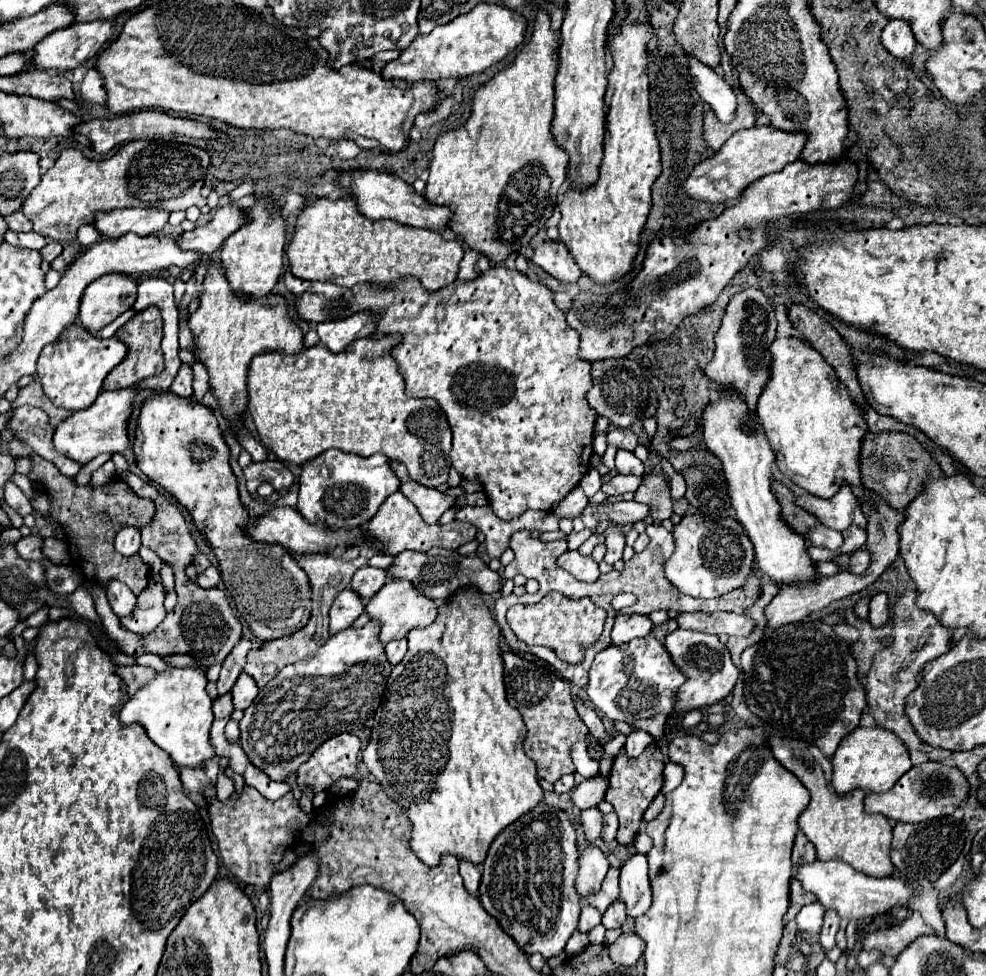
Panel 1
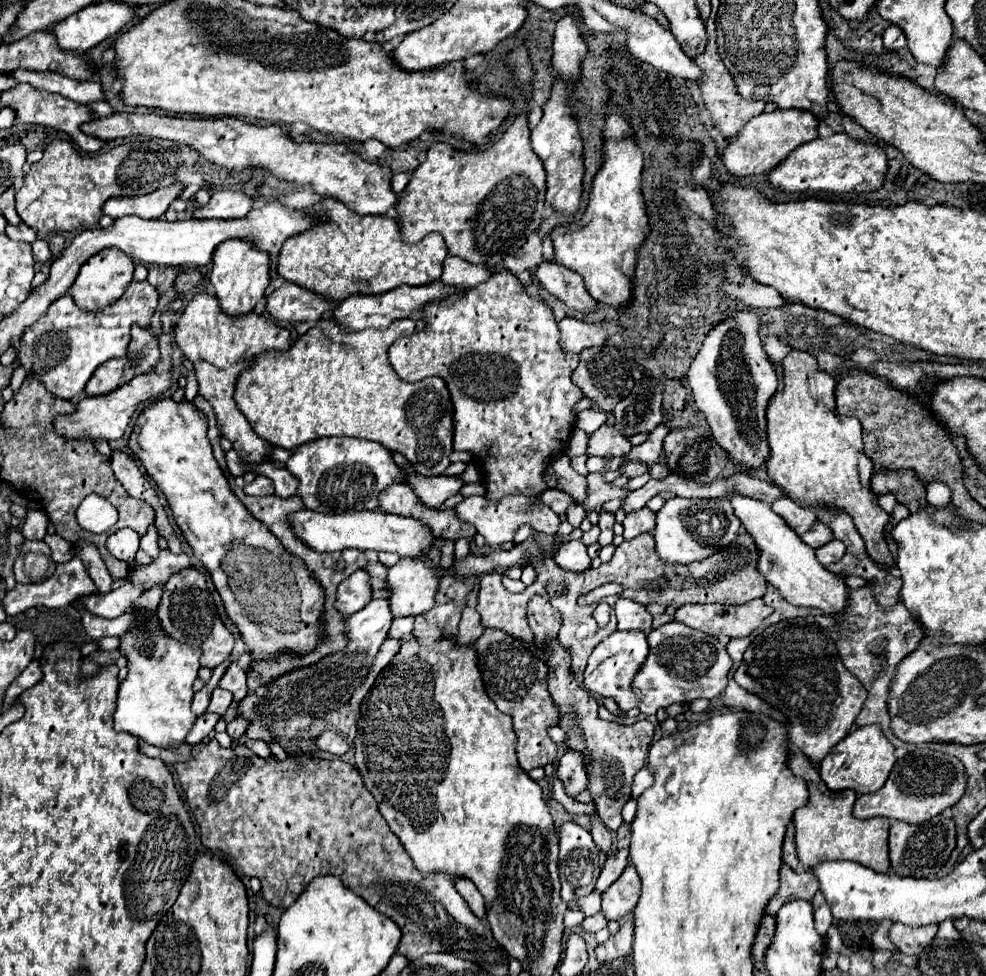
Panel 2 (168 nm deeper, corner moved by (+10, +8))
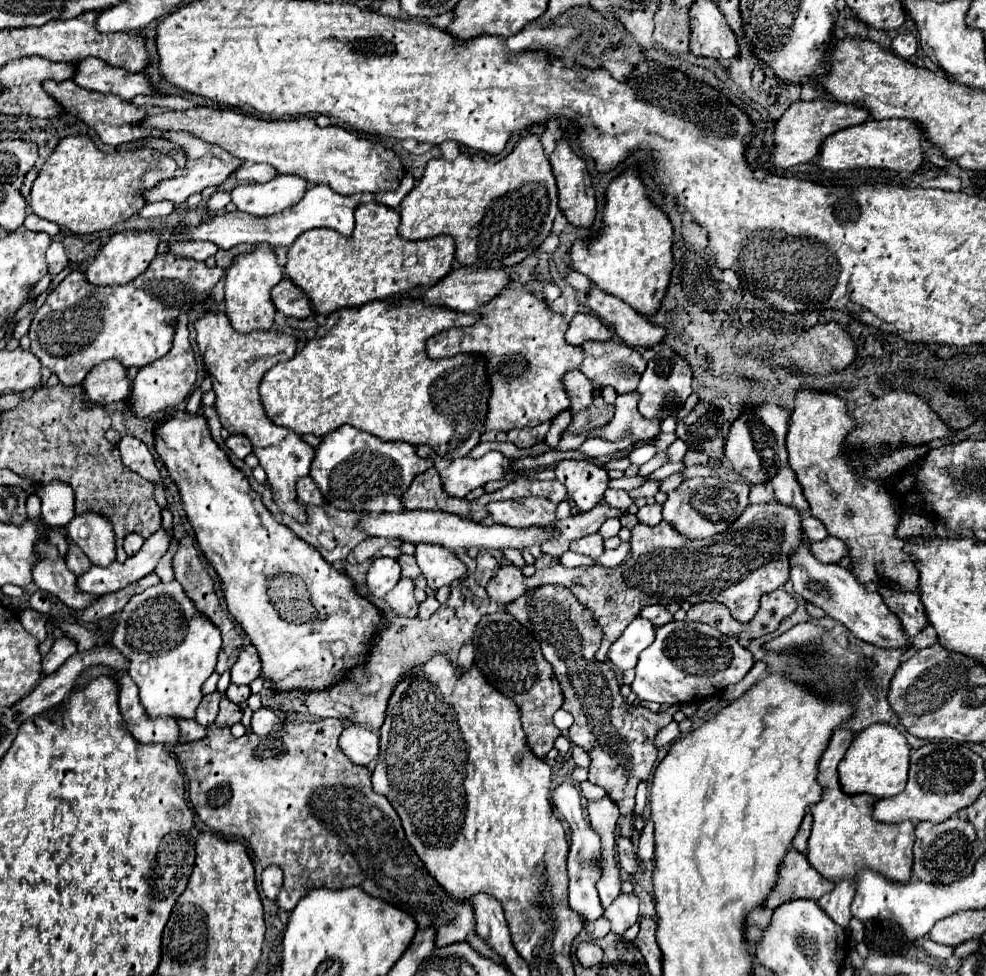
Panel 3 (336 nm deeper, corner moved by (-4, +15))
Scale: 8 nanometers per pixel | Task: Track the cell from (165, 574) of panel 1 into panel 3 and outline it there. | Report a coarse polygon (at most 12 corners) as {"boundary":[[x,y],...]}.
{"boundary":[[172,580],[110,634],[148,718],[194,718],[220,632]]}

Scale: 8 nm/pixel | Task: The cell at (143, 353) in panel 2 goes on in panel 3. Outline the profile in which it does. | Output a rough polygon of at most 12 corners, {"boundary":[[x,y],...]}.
{"boundary":[[106,360],[86,378],[84,394],[98,404],[130,394],[128,368]]}

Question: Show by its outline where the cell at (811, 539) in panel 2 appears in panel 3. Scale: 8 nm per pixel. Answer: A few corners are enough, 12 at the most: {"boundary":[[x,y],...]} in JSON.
{"boundary":[[814,516],[802,520],[802,532],[812,542],[828,538],[828,530]]}

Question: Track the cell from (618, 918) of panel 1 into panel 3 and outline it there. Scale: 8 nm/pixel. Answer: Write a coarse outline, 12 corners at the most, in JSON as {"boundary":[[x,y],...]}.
{"boundary":[[610,920],[588,922],[588,932],[602,938],[610,932]]}

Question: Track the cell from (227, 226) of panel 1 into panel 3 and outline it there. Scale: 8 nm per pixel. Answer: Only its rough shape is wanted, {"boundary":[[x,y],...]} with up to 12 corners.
{"boundary":[[298,176],[236,186],[238,210],[270,216],[296,204],[306,190]]}

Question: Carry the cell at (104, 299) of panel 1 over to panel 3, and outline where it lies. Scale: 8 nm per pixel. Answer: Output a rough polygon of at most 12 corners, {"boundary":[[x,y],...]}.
{"boundary":[[116,232],[86,278],[130,284],[154,260],[158,232]]}

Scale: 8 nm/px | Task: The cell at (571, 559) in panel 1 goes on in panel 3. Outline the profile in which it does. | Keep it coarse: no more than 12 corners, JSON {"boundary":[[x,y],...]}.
{"boundary":[[584,536],[570,544],[572,552],[600,558],[602,536]]}

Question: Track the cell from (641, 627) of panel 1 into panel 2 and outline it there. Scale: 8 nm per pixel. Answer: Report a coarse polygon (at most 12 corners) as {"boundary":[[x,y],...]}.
{"boundary":[[618,599],[620,631],[652,629],[652,615],[640,603]]}

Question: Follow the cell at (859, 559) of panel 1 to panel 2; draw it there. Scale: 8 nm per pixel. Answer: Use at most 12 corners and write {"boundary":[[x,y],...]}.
{"boundary":[[832,539],[816,549],[816,559],[830,565],[842,559],[846,545]]}

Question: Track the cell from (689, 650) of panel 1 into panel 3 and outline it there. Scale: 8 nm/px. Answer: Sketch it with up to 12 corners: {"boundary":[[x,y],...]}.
{"boundary":[[672,620],[636,666],[640,702],[718,694],[752,668],[734,636]]}

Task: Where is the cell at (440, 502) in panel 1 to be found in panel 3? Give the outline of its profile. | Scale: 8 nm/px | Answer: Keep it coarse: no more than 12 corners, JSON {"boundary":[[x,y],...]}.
{"boundary":[[418,446],[430,458],[448,496],[506,476],[508,458],[488,452],[482,458],[442,460],[430,446]]}

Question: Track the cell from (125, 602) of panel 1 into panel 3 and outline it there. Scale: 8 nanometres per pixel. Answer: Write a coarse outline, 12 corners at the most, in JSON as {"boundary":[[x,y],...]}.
{"boundary":[[98,514],[66,526],[92,564],[116,560],[114,532]]}

